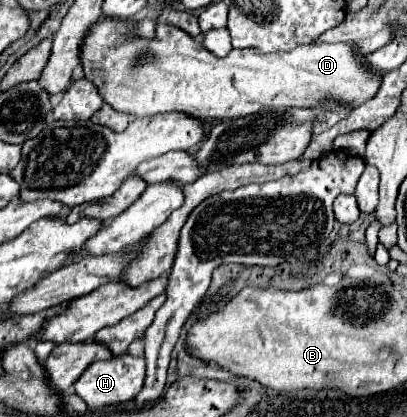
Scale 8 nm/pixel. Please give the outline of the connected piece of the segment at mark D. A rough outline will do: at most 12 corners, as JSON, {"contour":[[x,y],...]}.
{"contour":[[93,25],[85,79],[121,113],[239,119],[361,105],[349,45],[217,59],[171,25]]}

